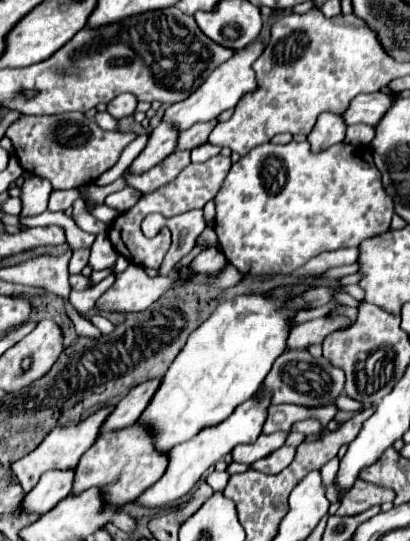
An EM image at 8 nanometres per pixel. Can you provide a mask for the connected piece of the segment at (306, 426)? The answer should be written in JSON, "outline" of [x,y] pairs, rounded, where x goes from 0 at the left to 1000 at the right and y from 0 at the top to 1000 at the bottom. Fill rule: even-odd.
{"outline":[[[737,776],[722,780],[710,789],[710,795],[705,795],[705,799],[739,799],[744,806],[754,806],[754,802],[763,802],[763,799],[783,797],[790,797],[790,791],[773,776]]]}

